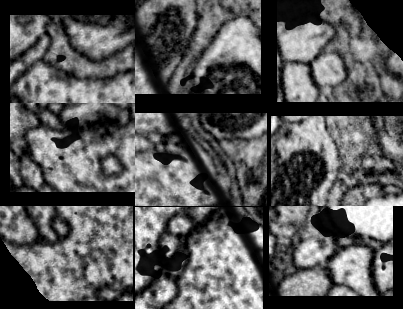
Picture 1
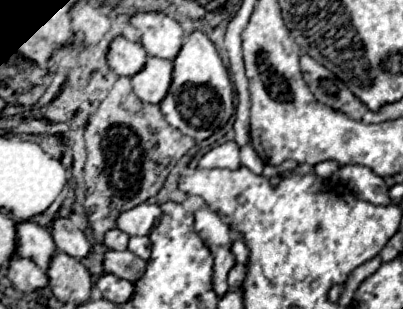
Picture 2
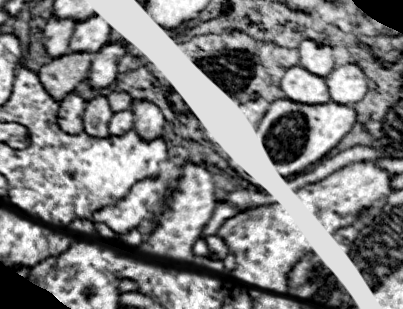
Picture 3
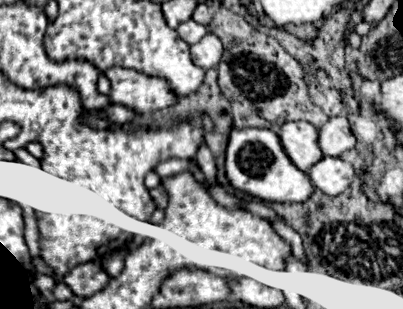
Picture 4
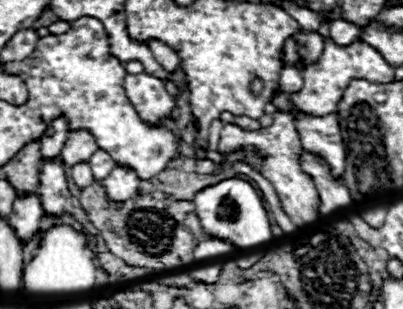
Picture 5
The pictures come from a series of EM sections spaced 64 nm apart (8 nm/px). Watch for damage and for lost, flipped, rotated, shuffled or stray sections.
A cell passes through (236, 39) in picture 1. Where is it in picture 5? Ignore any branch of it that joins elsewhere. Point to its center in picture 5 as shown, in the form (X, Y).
(229, 207)

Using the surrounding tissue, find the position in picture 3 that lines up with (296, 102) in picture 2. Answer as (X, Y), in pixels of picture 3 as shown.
(294, 244)

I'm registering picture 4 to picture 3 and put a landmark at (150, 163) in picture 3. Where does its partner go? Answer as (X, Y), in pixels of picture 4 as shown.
(187, 74)

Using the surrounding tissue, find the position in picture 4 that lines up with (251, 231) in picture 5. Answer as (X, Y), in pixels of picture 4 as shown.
(271, 178)

